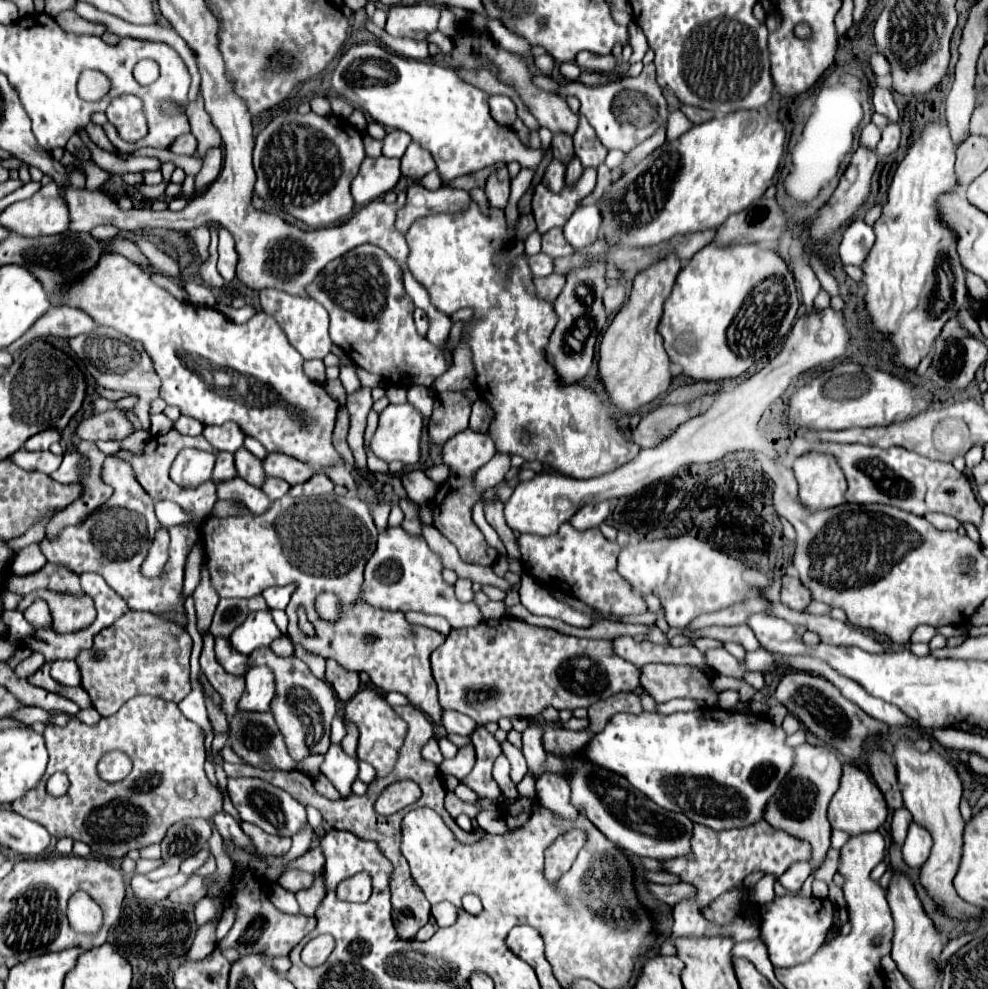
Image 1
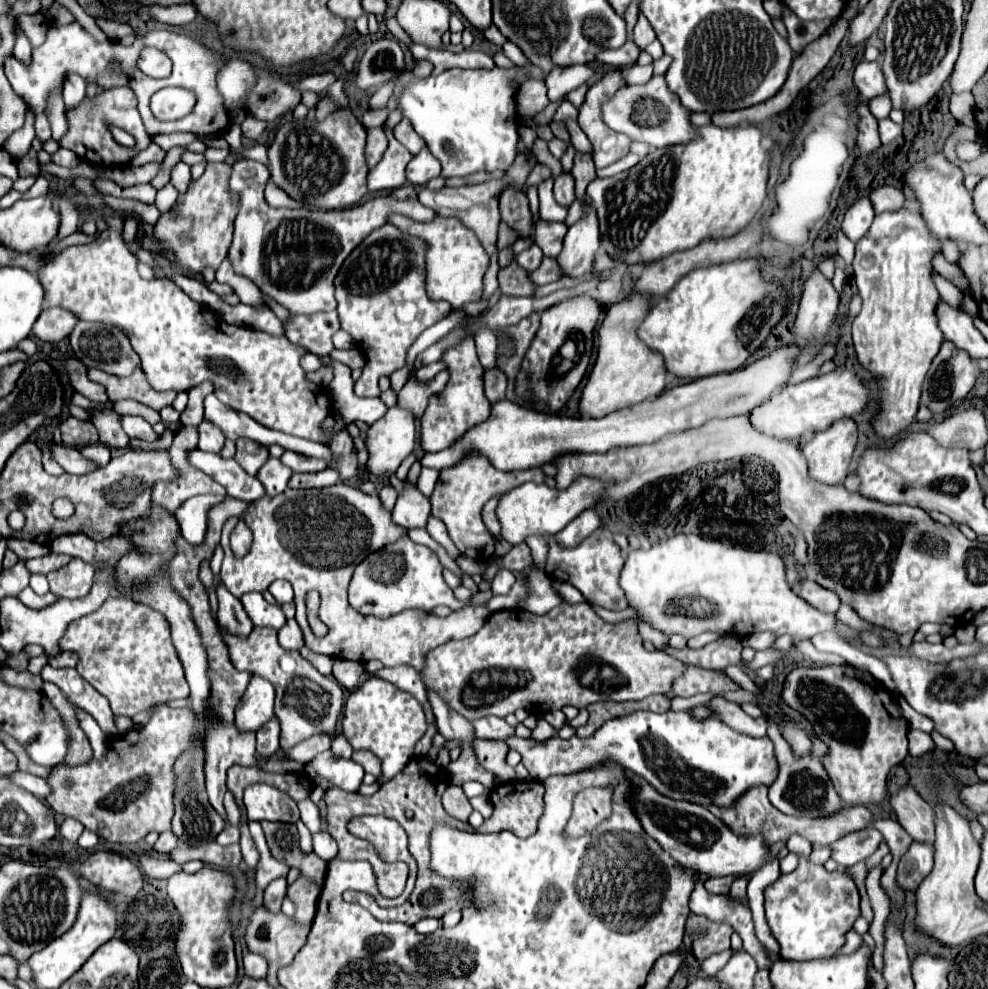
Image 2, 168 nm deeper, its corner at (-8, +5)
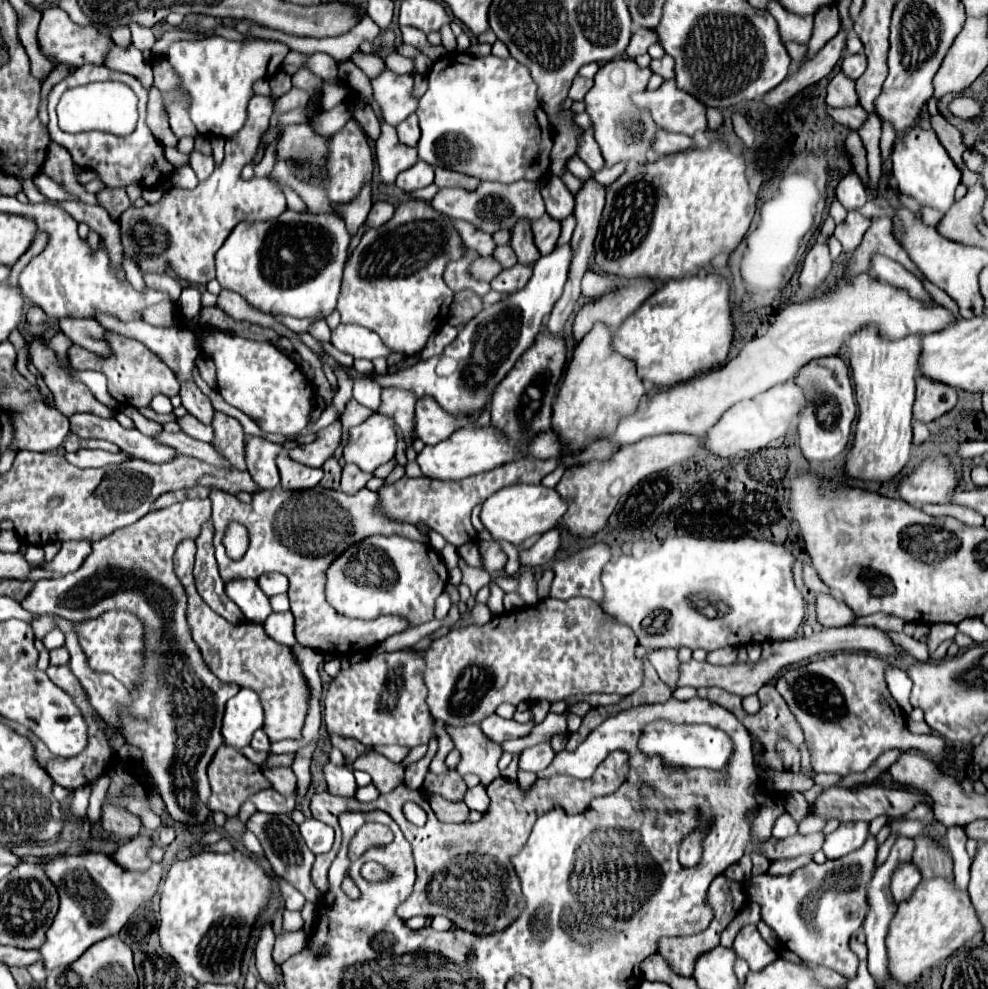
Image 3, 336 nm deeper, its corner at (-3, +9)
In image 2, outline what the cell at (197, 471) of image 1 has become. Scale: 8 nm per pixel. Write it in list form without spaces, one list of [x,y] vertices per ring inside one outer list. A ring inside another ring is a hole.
[[[203,421],[199,425],[199,449],[211,451],[211,453],[221,453],[223,443],[225,443],[225,437],[215,425],[211,425],[209,421]]]

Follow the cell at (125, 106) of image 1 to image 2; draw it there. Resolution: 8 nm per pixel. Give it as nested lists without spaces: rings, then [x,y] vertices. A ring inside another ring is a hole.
[[[115,87],[115,89],[103,91],[97,95],[95,101],[85,99],[85,103],[79,109],[67,113],[67,119],[69,119],[69,133],[59,141],[59,145],[75,151],[79,155],[79,159],[89,161],[93,165],[107,165],[107,167],[129,165],[131,159],[146,149],[151,142],[151,137],[143,131],[143,121],[137,111],[137,99],[135,99],[133,91],[127,87]],[[107,123],[113,123],[113,125],[125,129],[127,133],[131,133],[137,139],[136,145],[125,147],[118,144],[107,131]]]

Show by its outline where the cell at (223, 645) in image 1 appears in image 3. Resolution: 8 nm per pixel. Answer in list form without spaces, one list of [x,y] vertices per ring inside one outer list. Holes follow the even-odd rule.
[[[210,519],[206,521],[206,525],[202,525],[202,533],[196,537],[196,549],[198,549],[194,565],[196,589],[202,595],[202,599],[210,605],[210,609],[214,609],[230,623],[240,623],[244,619],[242,611],[224,593],[224,581],[218,573],[212,537],[214,537],[214,523]]]

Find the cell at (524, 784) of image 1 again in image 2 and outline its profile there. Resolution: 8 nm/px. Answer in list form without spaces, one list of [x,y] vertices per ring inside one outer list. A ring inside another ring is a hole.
[[[635,711],[607,721],[587,739],[573,735],[571,739],[551,737],[543,743],[521,737],[507,737],[503,741],[509,749],[521,753],[523,765],[535,781],[545,781],[551,775],[587,771],[611,761],[625,771],[637,773],[665,797],[691,801],[703,807],[731,807],[751,787],[771,787],[779,775],[775,747],[769,737],[737,733],[713,715],[695,719],[685,711]]]

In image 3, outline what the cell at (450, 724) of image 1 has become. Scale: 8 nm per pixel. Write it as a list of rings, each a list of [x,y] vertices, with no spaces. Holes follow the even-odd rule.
[[[490,715],[480,723],[480,729],[496,743],[508,741],[508,739],[518,739],[524,737],[532,731],[532,727],[536,725],[536,721],[528,721],[528,723],[516,723],[514,719],[502,719],[498,715]]]

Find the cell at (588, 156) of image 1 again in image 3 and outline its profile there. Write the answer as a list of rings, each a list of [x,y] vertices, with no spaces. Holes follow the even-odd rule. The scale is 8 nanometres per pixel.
[[[612,59],[604,63],[596,77],[594,77],[594,87],[586,95],[586,111],[590,113],[594,121],[594,139],[600,145],[602,157],[608,167],[616,163],[642,163],[646,161],[656,161],[656,155],[652,153],[652,141],[654,135],[658,133],[658,125],[650,121],[650,113],[642,113],[632,101],[632,93],[646,91],[646,85],[654,73],[650,67],[642,69],[636,65],[634,59]],[[632,125],[642,125],[642,131],[634,133],[630,127]]]

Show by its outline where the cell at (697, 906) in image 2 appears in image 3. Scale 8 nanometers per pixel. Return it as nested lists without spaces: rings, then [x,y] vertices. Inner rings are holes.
[[[746,925],[738,937],[740,941],[736,943],[736,955],[746,959],[752,971],[758,971],[778,959],[778,953],[760,937],[756,925]]]

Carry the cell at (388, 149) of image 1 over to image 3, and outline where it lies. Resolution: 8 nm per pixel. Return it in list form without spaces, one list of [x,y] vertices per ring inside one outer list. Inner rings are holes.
[[[410,115],[406,121],[402,121],[398,127],[398,139],[400,143],[406,143],[410,147],[416,147],[418,139],[420,139],[420,127],[418,127],[418,117],[416,115]]]

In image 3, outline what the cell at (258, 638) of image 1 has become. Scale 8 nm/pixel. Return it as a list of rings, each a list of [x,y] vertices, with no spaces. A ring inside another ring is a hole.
[[[228,581],[224,585],[224,591],[240,607],[248,621],[264,623],[264,619],[272,613],[268,597],[262,593],[256,581]]]

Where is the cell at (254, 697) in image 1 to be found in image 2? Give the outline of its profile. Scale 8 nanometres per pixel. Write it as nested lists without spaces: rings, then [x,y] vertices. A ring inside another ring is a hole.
[[[259,675],[251,677],[251,683],[235,709],[235,723],[241,731],[257,731],[273,717],[273,685]]]

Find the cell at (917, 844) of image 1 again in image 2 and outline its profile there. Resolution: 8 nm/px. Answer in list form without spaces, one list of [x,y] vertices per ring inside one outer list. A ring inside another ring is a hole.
[[[913,841],[899,861],[897,881],[901,889],[917,889],[933,869],[933,845]]]

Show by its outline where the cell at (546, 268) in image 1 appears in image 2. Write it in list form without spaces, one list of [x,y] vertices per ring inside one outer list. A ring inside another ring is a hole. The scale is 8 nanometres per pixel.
[[[531,245],[531,249],[519,253],[519,255],[515,257],[515,261],[517,261],[523,269],[527,269],[527,271],[533,273],[533,271],[541,265],[541,261],[543,261],[543,251],[541,251],[537,245]]]

